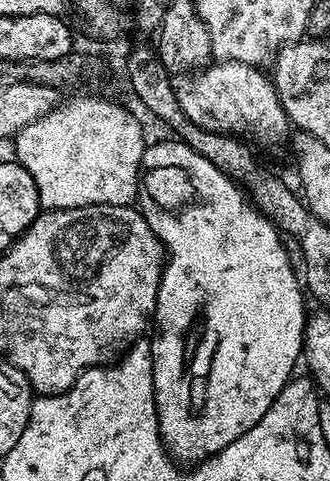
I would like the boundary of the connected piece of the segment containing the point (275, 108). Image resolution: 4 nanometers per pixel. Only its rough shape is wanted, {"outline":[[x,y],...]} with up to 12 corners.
{"outline":[[219,61],[172,82],[177,105],[212,133],[290,136],[273,82]]}

